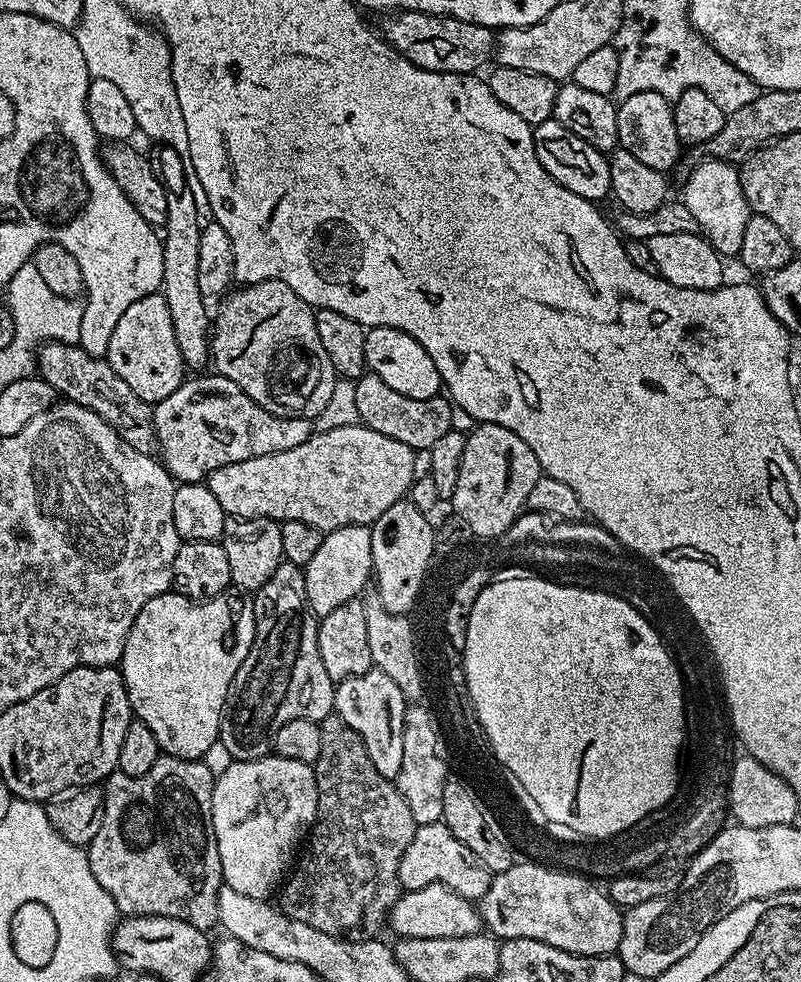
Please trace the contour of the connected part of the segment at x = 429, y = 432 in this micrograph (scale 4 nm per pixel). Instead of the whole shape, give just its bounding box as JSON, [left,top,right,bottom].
[354,374,454,450]

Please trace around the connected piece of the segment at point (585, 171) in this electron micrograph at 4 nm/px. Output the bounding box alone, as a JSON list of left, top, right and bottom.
[532,119,611,202]

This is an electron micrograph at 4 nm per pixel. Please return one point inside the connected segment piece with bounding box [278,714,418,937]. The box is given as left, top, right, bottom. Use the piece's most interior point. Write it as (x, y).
(347, 880)

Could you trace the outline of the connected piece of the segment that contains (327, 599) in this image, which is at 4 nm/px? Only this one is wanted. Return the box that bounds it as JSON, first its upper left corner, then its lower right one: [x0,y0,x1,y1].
[303,524,372,618]

